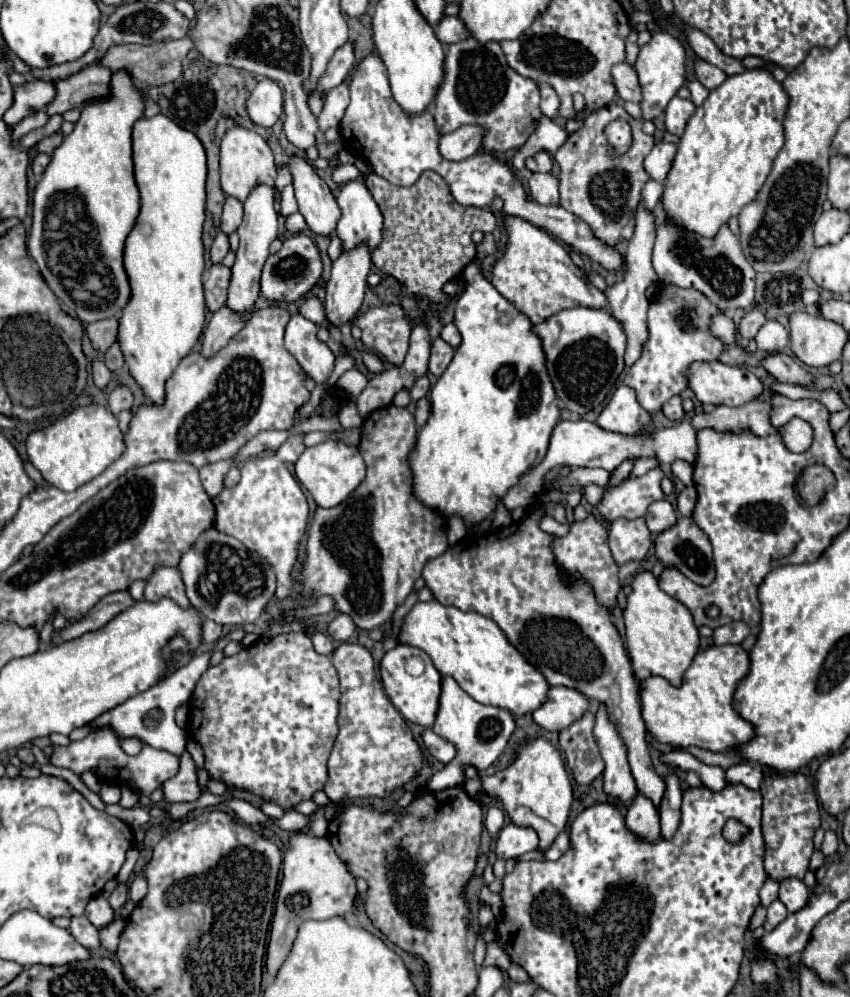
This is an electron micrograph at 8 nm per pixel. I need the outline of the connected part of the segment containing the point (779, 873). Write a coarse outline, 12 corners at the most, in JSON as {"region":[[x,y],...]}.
{"region":[[801,772],[765,774],[765,872],[803,878],[821,824]]}

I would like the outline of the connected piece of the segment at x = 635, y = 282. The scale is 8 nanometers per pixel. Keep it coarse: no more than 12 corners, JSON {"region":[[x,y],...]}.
{"region":[[639,204],[623,280],[603,294],[631,366],[647,340],[655,214]]}

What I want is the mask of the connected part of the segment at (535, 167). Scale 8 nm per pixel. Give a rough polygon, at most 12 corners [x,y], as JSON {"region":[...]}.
{"region":[[537,152],[525,164],[531,172],[551,172],[553,160]]}

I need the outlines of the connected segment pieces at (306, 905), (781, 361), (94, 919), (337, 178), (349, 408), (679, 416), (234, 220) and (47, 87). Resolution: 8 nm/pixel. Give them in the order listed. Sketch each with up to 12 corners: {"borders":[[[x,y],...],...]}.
{"borders":[[[291,834],[267,944],[275,976],[303,920],[353,910],[355,878],[327,838]],[[787,354],[763,360],[779,382],[813,386],[815,376]],[[101,894],[89,900],[85,916],[97,928],[115,918]],[[341,164],[333,170],[333,182],[345,184],[359,176],[353,164]],[[353,402],[339,408],[343,428],[357,428],[363,420]],[[673,396],[663,406],[663,414],[675,422],[685,418],[681,396]],[[227,196],[221,230],[231,234],[243,220],[243,204]],[[29,80],[15,88],[3,122],[13,126],[55,98],[51,82]]]}

